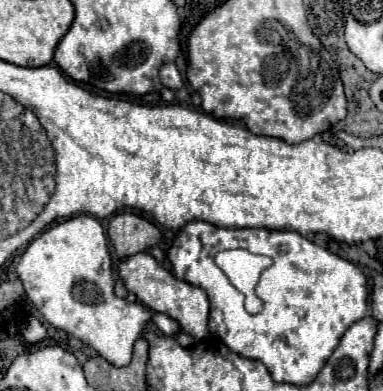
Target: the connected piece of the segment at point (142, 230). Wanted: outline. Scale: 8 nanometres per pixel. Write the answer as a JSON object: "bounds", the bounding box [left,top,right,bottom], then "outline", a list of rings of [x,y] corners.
{"bounds":[107,212,161,260],"outline":[[[121,212],[109,222],[107,234],[121,260],[147,252],[161,238],[161,232],[155,224],[129,212]]]}

